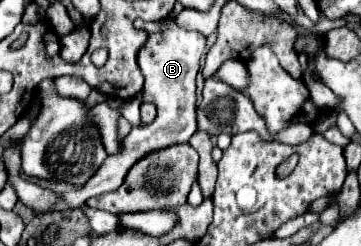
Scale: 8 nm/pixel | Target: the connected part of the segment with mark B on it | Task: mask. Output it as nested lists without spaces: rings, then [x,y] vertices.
[[[178,25],[162,27],[158,33],[148,33],[146,43],[138,51],[138,67],[144,75],[144,89],[142,89],[142,101],[156,105],[158,115],[154,123],[146,127],[134,127],[132,133],[122,141],[122,147],[116,155],[106,157],[102,167],[88,179],[88,183],[74,191],[60,193],[60,201],[52,205],[50,211],[70,211],[80,205],[84,205],[90,197],[98,197],[102,193],[110,193],[122,185],[130,165],[138,161],[138,157],[150,153],[150,149],[160,149],[166,145],[176,143],[188,143],[188,139],[196,131],[196,73],[198,63],[204,51],[206,39],[198,31],[188,31]]]

